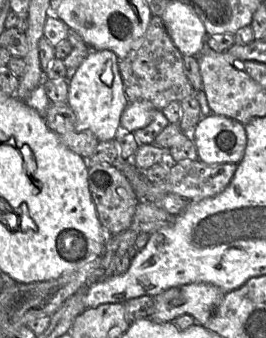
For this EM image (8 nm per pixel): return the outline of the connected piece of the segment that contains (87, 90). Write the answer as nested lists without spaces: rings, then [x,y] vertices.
[[[91,50],[69,82],[67,103],[76,116],[76,131],[91,131],[101,142],[116,139],[122,113],[129,104],[119,61],[112,51]]]

